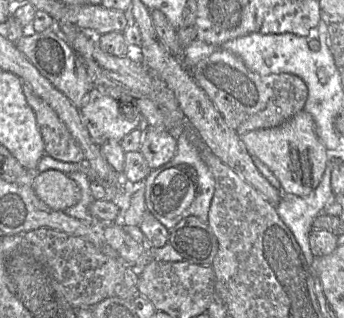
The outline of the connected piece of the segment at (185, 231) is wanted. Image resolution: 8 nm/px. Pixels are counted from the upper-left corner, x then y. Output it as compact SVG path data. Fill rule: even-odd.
M193 215L169 230L168 242L184 260L197 265L211 266L218 252L218 241L209 225Z

